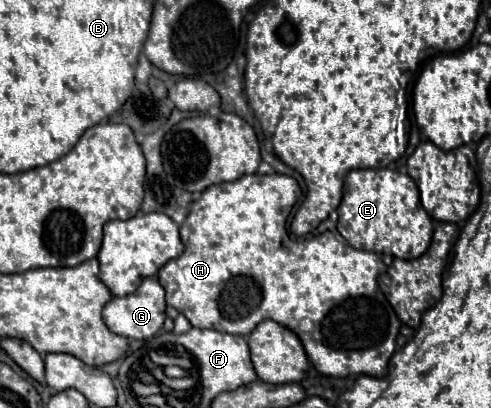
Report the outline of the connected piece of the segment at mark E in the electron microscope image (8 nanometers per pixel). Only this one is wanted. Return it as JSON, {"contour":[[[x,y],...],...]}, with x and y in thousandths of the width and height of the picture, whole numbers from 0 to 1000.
{"contour":[[[715,417],[703,436],[699,490],[686,510],[690,574],[719,603],[764,623],[792,623],[817,637],[853,632],[878,593],[882,539],[857,510],[849,451],[809,417]]]}

